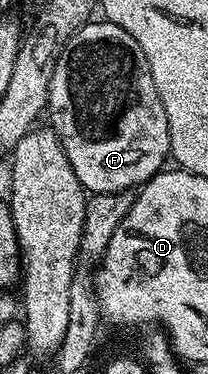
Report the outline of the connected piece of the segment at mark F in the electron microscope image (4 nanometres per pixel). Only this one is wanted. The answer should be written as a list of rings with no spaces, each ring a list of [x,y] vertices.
[[[90,21],[84,23],[69,42],[65,44],[61,56],[57,59],[55,73],[51,79],[49,90],[49,105],[47,108],[47,119],[51,124],[51,130],[57,134],[63,149],[67,153],[67,161],[71,161],[71,169],[75,169],[75,177],[85,186],[86,192],[97,194],[115,194],[117,192],[128,192],[130,189],[140,188],[145,182],[158,171],[166,166],[170,158],[169,130],[167,129],[167,113],[163,109],[163,101],[159,97],[159,89],[155,89],[155,81],[151,77],[151,69],[147,65],[147,57],[143,57],[143,49],[139,49],[139,41],[127,33],[127,29],[119,29],[119,25],[108,21]]]

